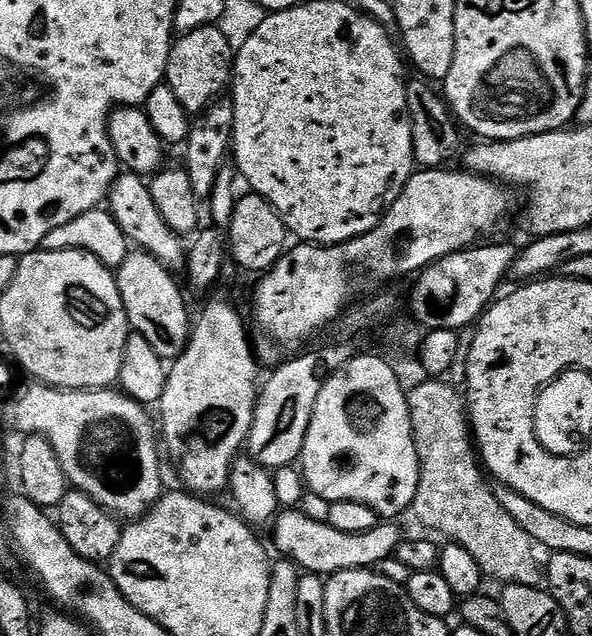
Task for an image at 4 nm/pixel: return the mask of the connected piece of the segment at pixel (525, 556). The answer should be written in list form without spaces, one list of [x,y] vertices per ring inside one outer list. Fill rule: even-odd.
[[[445,380],[425,381],[429,382],[419,383],[407,394],[413,439],[421,465],[419,488],[415,492],[411,514],[427,529],[434,530],[429,532],[442,534],[442,539],[467,548],[467,552],[475,556],[475,564],[479,564],[486,579],[494,578],[497,584],[514,582],[541,586],[543,570],[537,567],[537,558],[533,555],[534,542],[519,524],[515,524],[515,520],[511,520],[511,516],[507,516],[507,508],[499,504],[494,487],[483,473],[471,437],[467,402],[462,391],[448,386]]]

